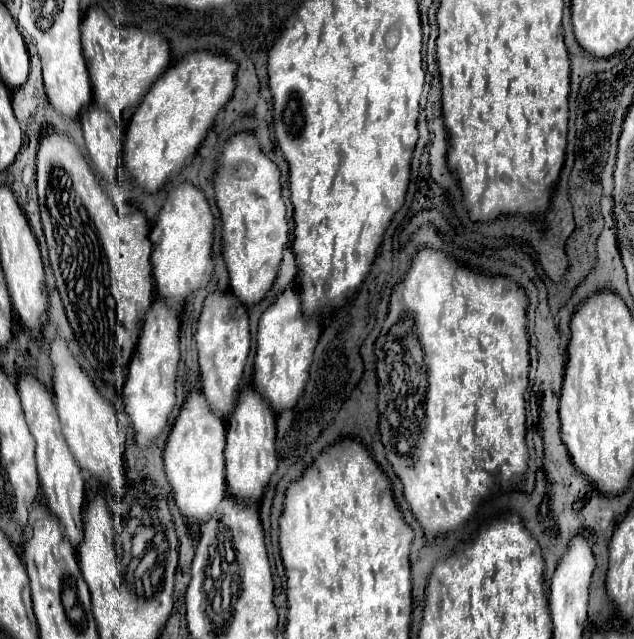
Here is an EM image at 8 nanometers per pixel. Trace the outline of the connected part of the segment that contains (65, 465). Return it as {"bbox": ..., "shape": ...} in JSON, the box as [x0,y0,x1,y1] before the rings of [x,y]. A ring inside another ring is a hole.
{"bbox":[17,372,85,546],"shape":[[[23,372],[19,376],[17,388],[19,388],[25,420],[37,442],[35,456],[37,456],[37,470],[39,470],[39,482],[41,482],[43,496],[47,500],[49,510],[65,526],[65,532],[67,532],[67,538],[71,540],[71,544],[77,546],[83,536],[81,512],[83,512],[83,502],[85,502],[85,480],[81,476],[81,468],[75,464],[75,458],[71,456],[71,450],[67,448],[67,442],[63,440],[63,430],[61,430],[61,424],[59,424],[59,418],[55,412],[53,394],[47,390],[45,384],[41,384],[29,372]]]}

